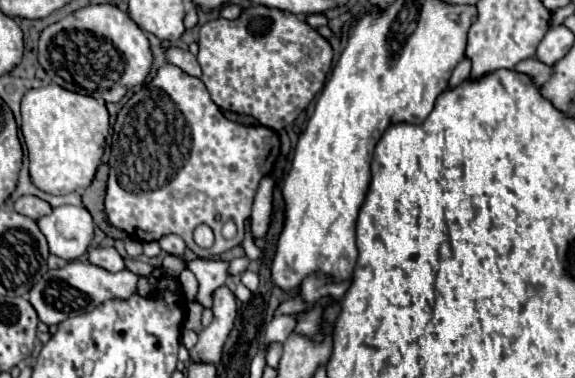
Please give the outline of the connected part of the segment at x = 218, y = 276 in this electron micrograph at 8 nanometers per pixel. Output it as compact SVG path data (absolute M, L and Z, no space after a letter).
M196 258L192 262L188 262L188 268L196 274L198 278L198 294L196 294L196 302L202 304L204 308L212 308L212 294L218 286L222 286L228 278L226 270L228 270L228 262L222 260L202 260Z

